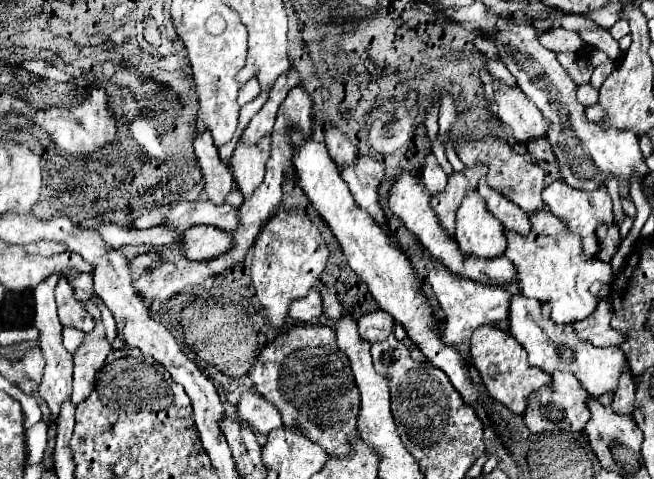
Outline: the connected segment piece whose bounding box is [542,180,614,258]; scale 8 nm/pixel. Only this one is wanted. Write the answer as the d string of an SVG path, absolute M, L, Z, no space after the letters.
M554 180L550 186L546 186L542 190L542 198L544 198L544 204L554 212L558 214L560 218L566 218L568 220L568 228L570 232L576 232L582 236L582 242L584 242L584 254L588 258L594 258L596 252L600 250L598 246L598 238L596 238L596 226L600 222L612 222L612 200L610 200L610 194L608 194L608 188L606 186L598 186L596 190L592 192L584 192L584 190L576 190L572 186L568 186L564 180Z

